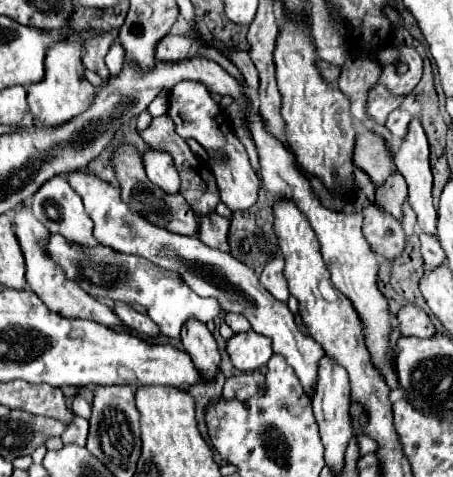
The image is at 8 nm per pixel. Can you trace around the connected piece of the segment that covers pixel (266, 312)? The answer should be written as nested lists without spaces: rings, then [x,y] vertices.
[[[75,171],[67,177],[67,181],[71,183],[71,187],[75,191],[79,191],[79,195],[85,203],[85,209],[95,223],[93,237],[101,245],[107,245],[107,247],[121,251],[121,253],[145,257],[163,269],[177,271],[197,295],[215,297],[219,301],[219,305],[223,307],[223,311],[245,315],[247,321],[251,323],[253,331],[269,337],[273,341],[273,351],[287,359],[287,363],[297,373],[297,377],[303,385],[303,391],[309,397],[315,395],[315,383],[319,379],[319,373],[317,373],[319,371],[319,357],[323,357],[325,351],[319,347],[317,341],[313,341],[309,335],[303,335],[299,331],[291,311],[287,309],[287,303],[277,301],[259,283],[259,277],[247,265],[239,263],[229,253],[221,253],[217,249],[207,247],[205,243],[201,243],[201,239],[197,239],[197,235],[183,237],[183,235],[175,235],[175,233],[169,233],[167,229],[151,225],[147,219],[143,219],[139,213],[131,211],[121,201],[117,187],[109,187],[105,181],[99,181],[93,175],[85,175],[83,171]]]

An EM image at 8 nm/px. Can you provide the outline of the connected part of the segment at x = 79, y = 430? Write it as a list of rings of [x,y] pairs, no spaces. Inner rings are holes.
[[[75,417],[71,425],[67,425],[65,433],[61,435],[63,443],[75,443],[75,445],[85,445],[87,443],[87,431],[89,431],[89,423],[87,419]]]

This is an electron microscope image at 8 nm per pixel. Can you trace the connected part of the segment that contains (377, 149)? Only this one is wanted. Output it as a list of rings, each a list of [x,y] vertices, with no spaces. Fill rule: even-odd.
[[[375,133],[357,135],[353,163],[359,165],[363,171],[367,171],[367,175],[373,179],[375,185],[383,183],[383,179],[395,167],[389,149],[385,147],[383,139],[379,135],[375,135]]]

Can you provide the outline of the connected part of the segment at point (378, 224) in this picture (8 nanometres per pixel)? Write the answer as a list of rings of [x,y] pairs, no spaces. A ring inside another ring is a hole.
[[[375,205],[367,207],[363,215],[365,215],[363,235],[373,247],[373,251],[377,251],[379,255],[387,259],[393,259],[395,255],[399,255],[403,249],[403,241],[405,241],[401,223],[393,215],[383,213]]]

